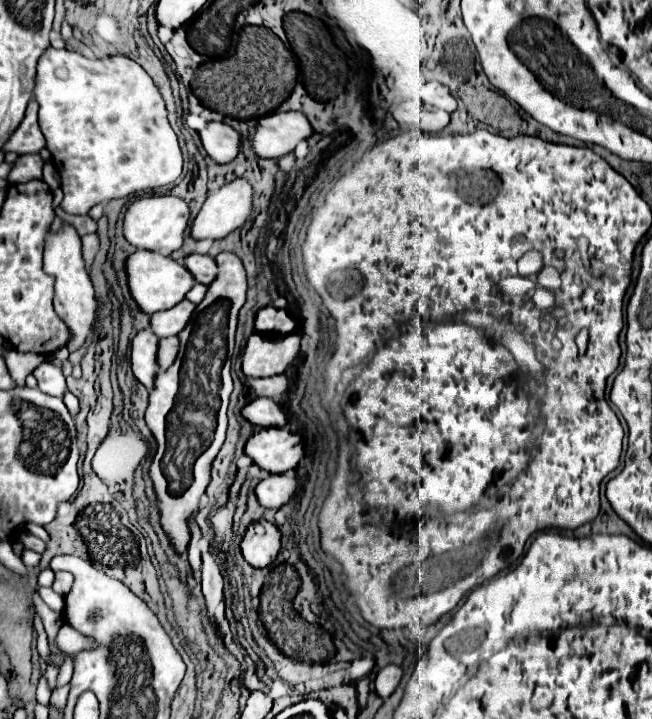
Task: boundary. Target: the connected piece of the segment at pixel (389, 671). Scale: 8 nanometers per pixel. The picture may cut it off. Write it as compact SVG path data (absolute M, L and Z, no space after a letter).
M389 664L389 666L381 668L377 672L377 676L373 678L373 690L375 690L375 694L381 696L383 700L389 698L395 692L401 676L403 676L403 670L399 666L395 666L395 664Z

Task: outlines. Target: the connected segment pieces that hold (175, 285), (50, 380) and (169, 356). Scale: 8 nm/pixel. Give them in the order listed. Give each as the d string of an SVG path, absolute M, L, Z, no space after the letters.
M135 250L133 254L129 254L125 260L125 272L131 298L145 314L173 308L173 304L179 304L195 284L193 276L187 272L187 268L183 268L183 264L177 264L169 256L159 256L147 250Z
M41 364L33 376L37 378L37 388L49 396L59 396L63 398L63 394L67 392L67 384L65 384L65 376L59 372L59 368L55 364Z
M169 336L169 338L161 338L159 340L159 350L157 350L159 370L169 368L173 364L175 352L179 352L179 338L177 336Z

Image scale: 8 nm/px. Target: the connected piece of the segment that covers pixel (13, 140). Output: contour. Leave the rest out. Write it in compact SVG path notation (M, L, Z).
M31 100L27 106L27 114L21 122L21 126L13 132L13 136L7 140L3 146L5 152L15 152L15 154L35 154L45 146L45 136L39 128L39 118L37 118L37 100Z

